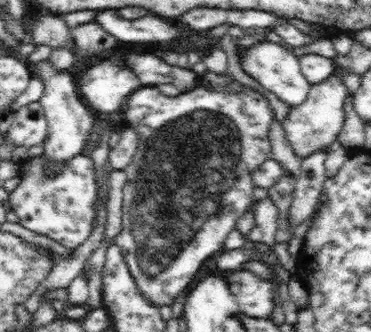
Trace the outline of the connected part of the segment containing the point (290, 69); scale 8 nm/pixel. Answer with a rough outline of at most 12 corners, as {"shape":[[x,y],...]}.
{"shape":[[265,40],[239,54],[244,73],[287,106],[312,85],[292,50]]}

